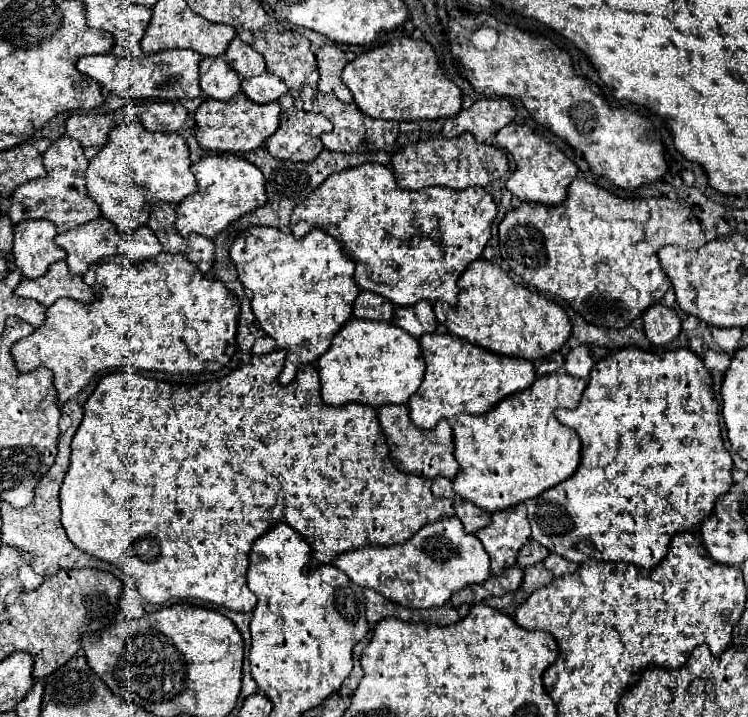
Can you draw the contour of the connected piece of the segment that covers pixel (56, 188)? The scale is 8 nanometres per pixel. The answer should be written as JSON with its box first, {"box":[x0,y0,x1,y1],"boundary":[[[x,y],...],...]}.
{"box":[6,136,100,234],"boundary":[[[62,136],[56,142],[52,142],[52,146],[44,154],[44,168],[48,172],[46,178],[26,182],[18,186],[18,190],[10,196],[10,206],[6,214],[12,220],[12,224],[18,224],[28,218],[44,218],[54,222],[58,232],[62,234],[78,224],[90,222],[100,216],[100,208],[86,192],[84,174],[88,168],[88,160],[84,156],[84,148],[76,140]]]}

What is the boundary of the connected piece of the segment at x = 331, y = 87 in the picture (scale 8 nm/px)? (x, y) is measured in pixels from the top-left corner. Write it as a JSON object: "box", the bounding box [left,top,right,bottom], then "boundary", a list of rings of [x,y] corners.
{"box":[316,44,352,102],"boundary":[[[326,44],[316,50],[316,62],[320,70],[318,90],[324,94],[334,94],[340,102],[352,102],[352,94],[348,86],[340,80],[340,74],[346,66],[346,54],[336,44]]]}

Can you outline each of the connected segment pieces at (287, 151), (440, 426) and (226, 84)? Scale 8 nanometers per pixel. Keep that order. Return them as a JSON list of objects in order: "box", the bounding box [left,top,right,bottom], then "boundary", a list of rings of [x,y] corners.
[{"box":[266,94,332,162],"boundary":[[[284,94],[278,104],[282,106],[282,114],[280,114],[280,128],[268,138],[266,142],[266,150],[278,158],[278,160],[292,160],[292,162],[312,162],[320,152],[322,152],[322,142],[320,142],[320,134],[330,132],[332,130],[332,122],[328,118],[324,118],[322,114],[312,114],[312,112],[304,112],[304,110],[296,110],[294,108],[294,98],[292,94]]]},{"box":[378,404,458,478],"boundary":[[[386,404],[378,408],[378,422],[386,436],[386,444],[390,448],[390,460],[394,466],[408,474],[418,474],[424,478],[454,478],[458,472],[458,462],[454,460],[454,444],[452,444],[452,428],[446,420],[438,422],[432,430],[420,430],[412,424],[408,416],[408,408],[404,404]]]},{"box":[200,58,240,100],"boundary":[[[202,58],[200,88],[208,98],[230,100],[240,92],[240,76],[226,64],[224,58]]]}]

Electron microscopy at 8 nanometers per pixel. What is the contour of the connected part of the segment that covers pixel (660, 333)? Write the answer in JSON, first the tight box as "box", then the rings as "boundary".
{"box":[642,302,682,346],"boundary":[[[660,302],[650,306],[650,310],[642,314],[642,320],[646,338],[656,346],[666,346],[672,340],[676,340],[682,328],[678,314]]]}

